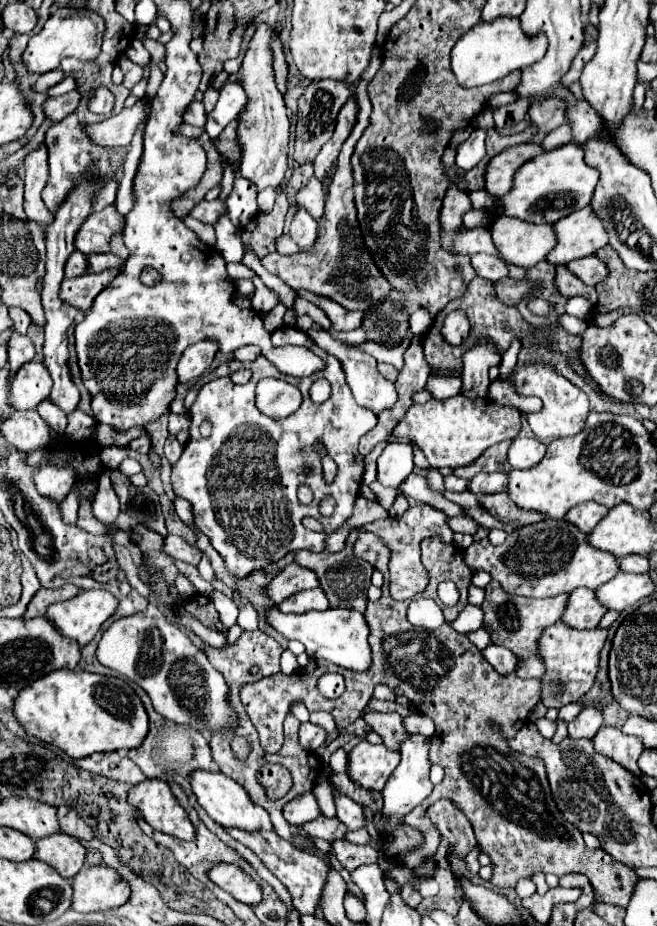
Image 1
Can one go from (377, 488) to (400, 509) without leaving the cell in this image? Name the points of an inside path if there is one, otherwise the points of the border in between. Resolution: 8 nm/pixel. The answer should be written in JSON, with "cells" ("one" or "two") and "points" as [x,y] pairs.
{"cells":"two","points":[[387,511],[388,509],[390,509],[390,507],[392,507],[396,496],[400,493]]}

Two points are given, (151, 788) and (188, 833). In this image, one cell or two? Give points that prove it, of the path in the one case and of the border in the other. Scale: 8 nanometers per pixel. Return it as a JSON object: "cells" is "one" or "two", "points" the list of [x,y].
{"cells":"one","points":[[163,800]]}

